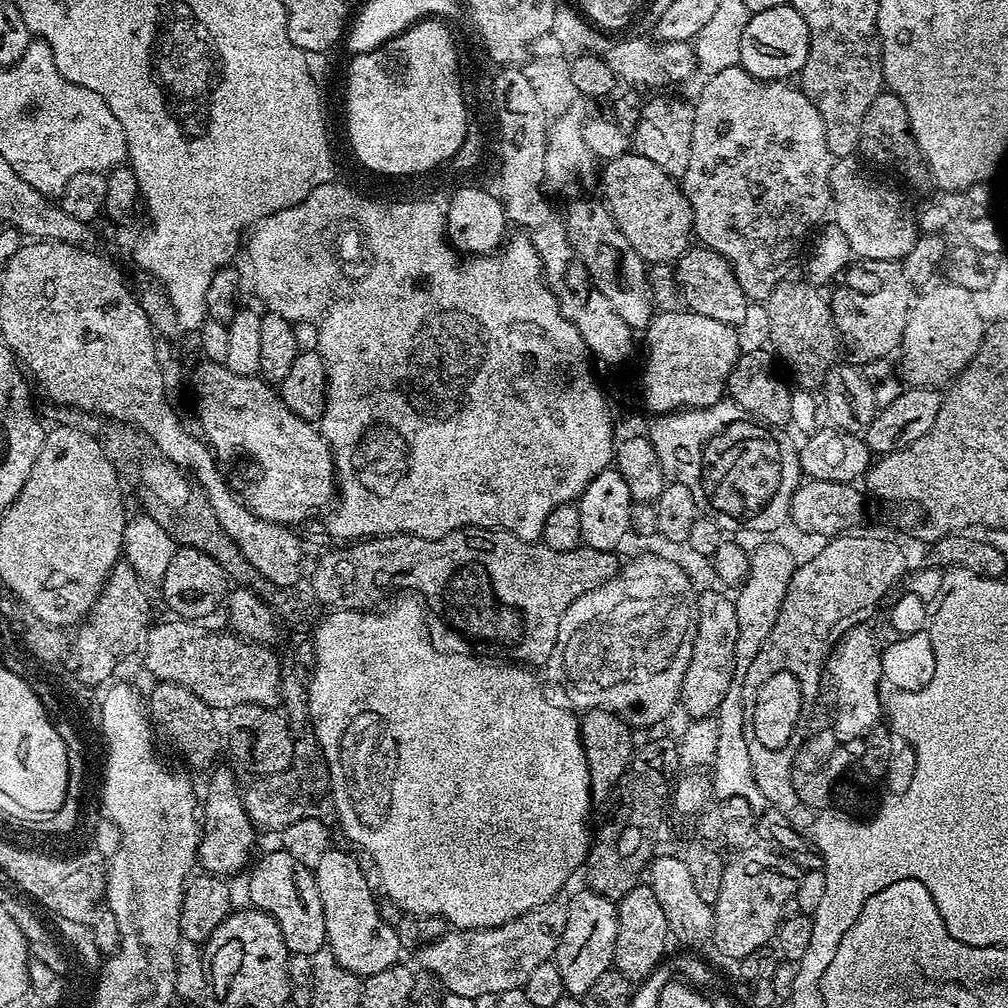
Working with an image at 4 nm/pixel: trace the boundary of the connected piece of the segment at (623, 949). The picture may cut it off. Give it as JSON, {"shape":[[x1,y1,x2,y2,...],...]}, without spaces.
{"shape":[[642,882,630,894,623,896,616,905,618,914,618,942,614,942,615,971,622,973,628,980,641,982,665,959,664,951,668,948,670,933,666,914,654,896,654,890]]}

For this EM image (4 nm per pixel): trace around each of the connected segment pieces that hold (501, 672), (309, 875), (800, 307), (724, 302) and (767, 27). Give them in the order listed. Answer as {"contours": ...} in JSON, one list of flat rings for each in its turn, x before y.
{"contours":[[[412,599,412,600,404,600,404,601,402,601,402,602,401,602,401,604,396,604,396,605,394,605,394,606,393,606,393,608,390,608,390,609,388,609,388,610,387,610,387,611,386,611,386,612,376,612,376,611,380,611,380,610,332,610,332,611,329,611,329,612,328,612,328,614,329,614,329,615,330,615,330,617,331,617,331,620,328,620,328,623,326,623,326,624,324,624,324,627,323,627,323,628,320,628,320,634,319,634,319,635,318,635,318,636,317,636,317,637,316,637,316,638,315,638,315,639,314,639,314,640,313,640,313,641,312,641,312,646,313,646,313,647,314,647,314,649,316,649,316,650,317,650,317,652,318,652,318,653,320,653,320,665,319,665,319,666,318,666,318,667,316,667,316,671,317,671,317,672,316,672,316,680,314,680,314,681,313,681,313,686,312,686,312,690,311,690,311,691,310,691,310,692,309,692,309,694,308,694,308,719,309,719,309,721,310,721,310,729,311,729,311,730,312,730,312,732,313,732,313,734,315,734,315,736,316,736,316,745,317,745,317,747,318,747,318,748,319,748,319,754,320,754,320,755,321,755,321,756,323,756,323,758,324,758,324,761,325,761,325,762,326,762,326,766,327,766,327,767,328,767,328,777,329,777,329,778,330,778,330,786,331,786,331,787,332,787,332,801,333,801,333,802,334,802,334,806,335,806,335,807,336,807,336,818,337,818,337,821,338,821,338,828,341,828,341,830,342,830,342,831,344,831,344,836,345,836,345,838,346,838,346,839,348,839,348,840,349,840,349,842,350,842,350,843,352,843,352,844,357,844,357,846,358,846,358,847,360,847,360,848,361,848,361,850,362,850,362,851,364,851,364,852,369,852,369,854,370,854,370,855,372,855,372,864,373,864,373,866,374,866,374,867,376,867,376,872,377,872,377,874,378,874,378,875,380,875,380,884,381,884,381,886,382,886,382,887,384,887,384,892,385,892,385,894,386,894,386,895,384,895,384,896,385,896,385,897,387,897,387,899,388,899,388,900,389,900,389,901,392,901,392,902,393,902,393,903,395,903,395,904,397,904,397,905,398,905,398,906,400,906,400,907,401,907,401,910,402,910,402,913,404,913,404,914,409,914,409,912,413,912,413,914,414,914,414,915,416,915,416,916,441,916,441,918,442,918,442,919,444,919,444,920,449,920,449,922,450,922,450,923,452,923,452,924,449,924,449,925,451,925,451,927,452,927,452,928,453,928,453,929,457,929,457,928,497,928,497,927,498,927,498,926,502,926,502,925,503,925,503,924,505,924,505,923,506,923,506,922,510,922,510,921,511,921,511,920,518,920,518,919,520,919,520,916,521,916,521,915,522,915,522,914,526,914,526,913,527,913,527,912,529,912,529,911,530,911,530,910,534,910,534,909,535,909,535,908,537,908,537,907,538,907,538,906,542,906,542,905,543,905,543,904,545,904,545,902,547,902,547,901,548,901,548,900,549,900,549,899,550,899,550,898,554,898,554,897,555,897,555,896,559,896,559,895,561,895,561,892,562,892,562,889,563,889,563,888,560,888,560,887,562,887,562,886,563,886,563,884,564,884,564,883,566,883,566,882,567,882,567,880,568,880,568,879,570,879,570,878,571,878,571,876,572,876,572,875,574,875,574,874,575,874,575,872,576,872,576,875,577,875,577,872,578,872,578,869,579,869,579,868,580,868,580,867,581,867,581,865,583,865,583,864,584,864,584,863,585,863,585,861,587,861,587,858,588,858,588,850,589,850,589,847,590,847,590,828,589,828,589,832,588,832,588,811,590,811,590,810,591,810,591,808,592,808,592,807,594,807,594,801,593,801,593,798,592,798,592,791,591,791,591,790,590,790,590,770,589,770,589,769,588,769,588,767,587,767,587,766,586,766,586,754,585,754,585,753,584,753,584,747,583,747,583,746,582,746,582,742,581,742,581,741,580,741,580,722,579,722,579,719,578,719,578,716,577,716,577,713,576,713,576,712,575,712,575,711,572,711,572,710,569,710,569,709,568,709,568,708,567,708,567,707,565,707,565,705,564,705,564,704,563,704,563,703,560,703,560,704,561,704,561,705,560,705,560,704,555,704,555,702,554,702,554,701,552,701,552,700,551,700,551,698,550,698,550,697,548,697,548,696,547,696,547,694,546,694,546,693,544,693,544,688,543,688,543,686,542,686,542,685,540,685,540,684,539,684,539,682,538,682,538,681,536,681,536,676,535,676,535,674,534,674,534,673,532,673,532,672,527,672,527,670,528,670,528,671,532,671,532,670,529,670,529,669,528,669,528,668,527,668,527,667,524,667,524,666,521,666,521,665,520,665,520,664,519,664,519,663,516,663,516,662,511,662,511,663,512,663,512,664,499,664,499,662,498,662,498,661,496,661,496,660,479,660,479,658,478,658,478,657,476,657,476,656,467,656,467,654,466,654,466,653,464,653,464,652,448,652,448,653,444,653,444,652,439,652,439,650,438,650,438,649,436,649,436,648,435,648,435,646,434,646,434,645,432,645,432,644,431,644,431,642,430,642,430,641,428,641,428,632,427,632,427,630,426,630,426,629,424,629,424,616,423,616,423,614,422,614,422,613,420,613,420,608,419,608,419,606,418,606,418,605,416,605,416,604,415,604,415,602,416,602,416,603,417,603,417,601,416,601,416,600,415,600,415,599]],[[283,850,268,852,258,860,247,873,247,903,260,912,270,914,270,918,278,922,278,930,282,930,282,942,286,942,291,955,312,957,326,944,326,918,322,910,322,894,318,894,315,871,302,866,298,858,290,858,290,854]],[[785,278,775,284,764,301,766,307,766,332,772,346,771,351,792,370,801,389,819,389,824,378,838,358,830,349,830,325,828,325,828,303,817,285,803,279]],[[690,246,674,261,676,281,680,287,680,298,683,307,689,312,706,314,706,318,714,318,717,322,726,322,733,326,748,316,750,301,748,295,738,286,738,278,726,258,714,250,703,246]],[[785,2,782,6,774,6,770,10,762,10,749,15,746,30,742,30,739,67,745,68,750,75,759,80,779,80,784,82,795,77,804,69,807,53,808,27,806,22,802,18,802,14,798,14,798,10,793,8,791,3]]]}

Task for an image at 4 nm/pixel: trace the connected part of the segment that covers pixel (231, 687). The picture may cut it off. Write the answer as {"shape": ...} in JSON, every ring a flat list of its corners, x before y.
{"shape":[[168,619,170,620,164,620,161,624,153,623,146,632,148,641,144,644,144,664,156,675,157,681,169,680,178,686,184,686,214,710,231,710,243,704,276,708,281,703,280,658,271,647,258,644,255,640,245,640,231,630,211,632,210,629,203,628,203,623,193,622,191,619]]}

